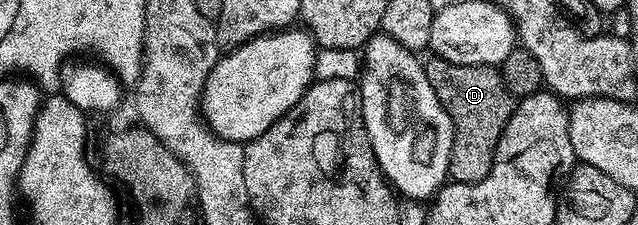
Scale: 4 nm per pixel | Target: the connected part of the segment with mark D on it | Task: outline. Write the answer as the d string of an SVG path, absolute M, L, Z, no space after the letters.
M437 56L430 58L423 63L428 84L453 126L448 176L457 184L477 184L490 174L497 143L516 105L515 97L506 90L499 69L493 65L462 66Z

